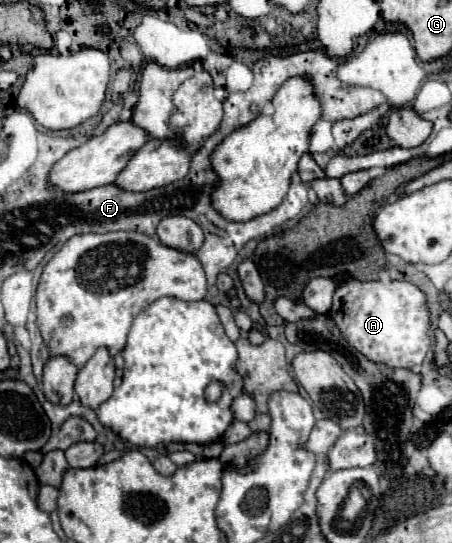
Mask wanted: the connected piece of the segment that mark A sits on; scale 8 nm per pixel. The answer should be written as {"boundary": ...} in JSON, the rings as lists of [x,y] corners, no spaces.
{"boundary":[[[344,282],[338,292],[346,292],[338,310],[330,310],[332,320],[342,330],[344,338],[362,352],[368,360],[382,362],[390,368],[412,368],[422,364],[432,342],[428,338],[430,318],[426,312],[424,294],[410,282]]]}

